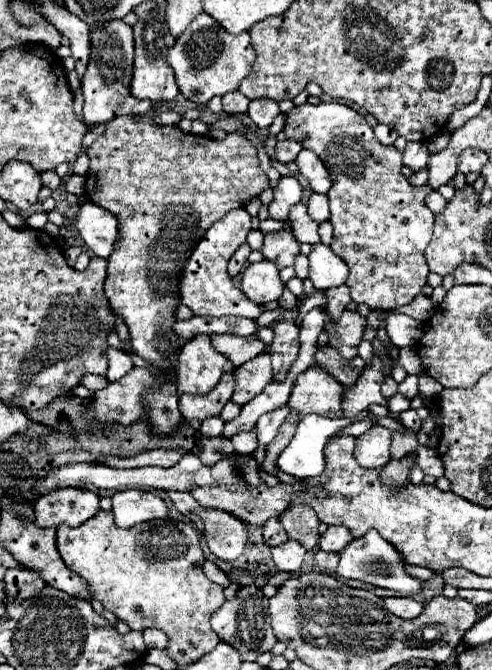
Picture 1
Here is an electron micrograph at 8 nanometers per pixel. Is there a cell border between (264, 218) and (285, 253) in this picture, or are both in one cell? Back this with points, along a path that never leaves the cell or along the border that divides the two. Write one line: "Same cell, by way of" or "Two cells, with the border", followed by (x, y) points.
Two cells, with the border (264, 235), (281, 231), (287, 224)

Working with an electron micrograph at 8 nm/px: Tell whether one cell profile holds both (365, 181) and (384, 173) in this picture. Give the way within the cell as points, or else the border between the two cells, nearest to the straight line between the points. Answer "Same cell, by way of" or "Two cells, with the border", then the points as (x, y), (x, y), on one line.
Same cell, by way of (376, 186)

